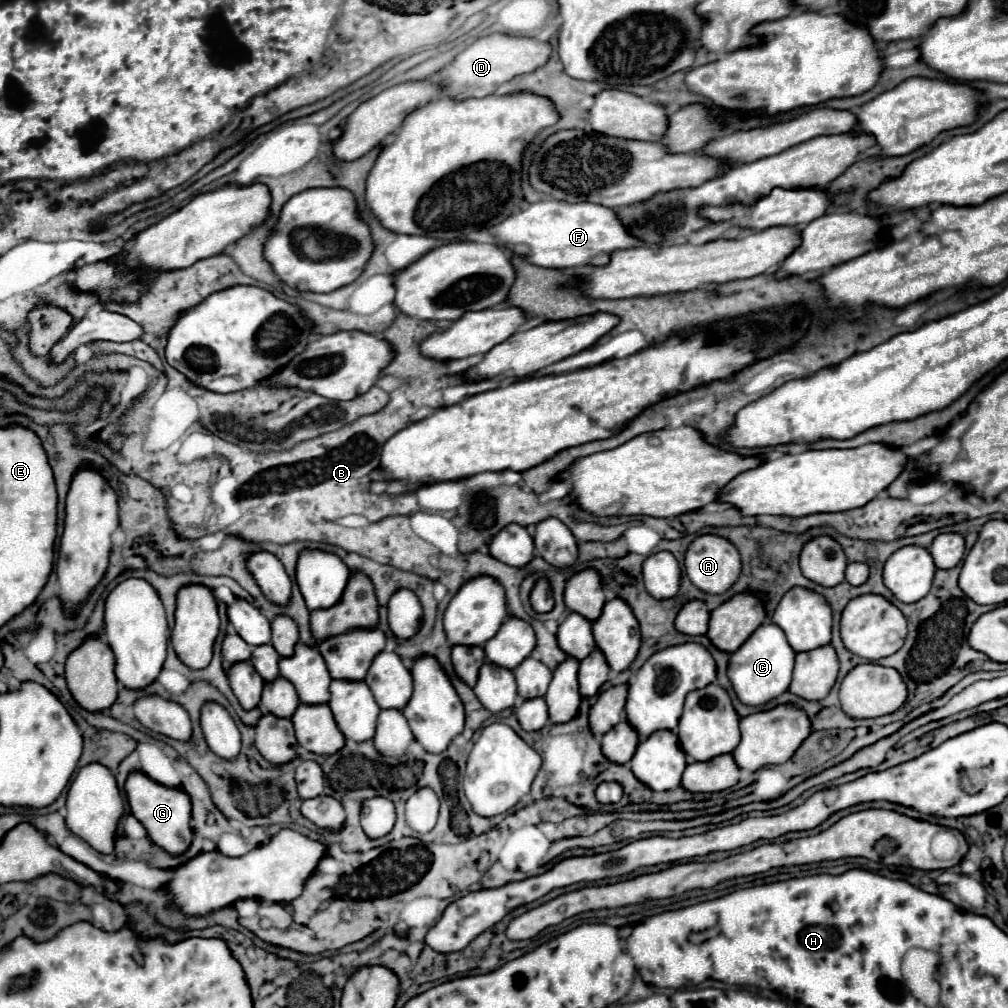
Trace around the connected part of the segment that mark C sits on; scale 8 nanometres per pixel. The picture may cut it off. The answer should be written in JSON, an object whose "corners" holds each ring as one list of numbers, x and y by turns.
{"corners":[[774,622,762,624,736,652,730,654,728,678,734,686,736,696,748,706,764,706,772,698,788,690,792,680,796,652,790,648,786,634]]}

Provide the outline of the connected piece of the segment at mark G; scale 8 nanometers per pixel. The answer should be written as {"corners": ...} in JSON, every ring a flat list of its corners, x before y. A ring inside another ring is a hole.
{"corners":[[130,772,124,784,124,792,130,804,130,812,142,822,148,836,154,844,164,848,170,854,182,854,192,842,192,828,190,828,190,796,182,792,182,788,170,788,154,782,142,772]]}

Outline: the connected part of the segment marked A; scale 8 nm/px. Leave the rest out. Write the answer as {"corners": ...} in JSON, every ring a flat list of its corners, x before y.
{"corners":[[702,534,688,546,684,568,696,588,710,594,722,594,740,574,740,554,726,538]]}

